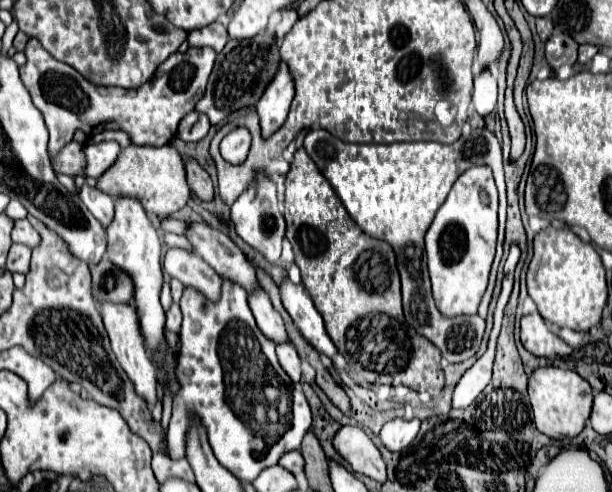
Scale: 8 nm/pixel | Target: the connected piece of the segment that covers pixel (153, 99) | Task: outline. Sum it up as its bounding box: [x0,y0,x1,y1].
[20,22,228,156]

